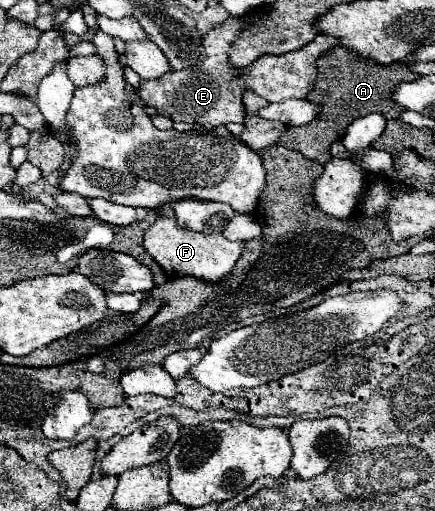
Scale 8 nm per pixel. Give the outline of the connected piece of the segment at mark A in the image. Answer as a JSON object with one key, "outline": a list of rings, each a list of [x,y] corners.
{"outline":[[[340,46],[322,54],[316,60],[316,68],[318,68],[318,76],[306,100],[316,102],[320,106],[320,114],[316,114],[316,118],[310,124],[288,126],[284,130],[284,136],[280,136],[276,144],[296,150],[318,164],[326,164],[332,158],[328,150],[330,144],[344,138],[346,128],[352,124],[352,120],[366,116],[370,112],[378,112],[386,118],[398,118],[402,112],[402,106],[394,104],[390,100],[390,94],[398,84],[412,82],[418,78],[418,74],[412,72],[404,62],[382,66],[372,60],[360,60],[354,52],[348,52],[346,48],[340,48]]]}

